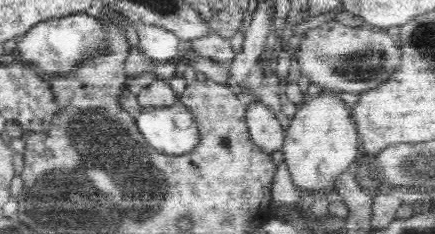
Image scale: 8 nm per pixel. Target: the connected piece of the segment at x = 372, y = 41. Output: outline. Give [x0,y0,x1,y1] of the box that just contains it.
[295,21,401,94]

